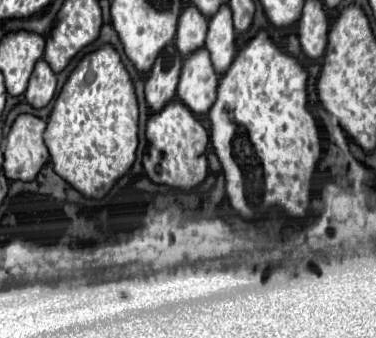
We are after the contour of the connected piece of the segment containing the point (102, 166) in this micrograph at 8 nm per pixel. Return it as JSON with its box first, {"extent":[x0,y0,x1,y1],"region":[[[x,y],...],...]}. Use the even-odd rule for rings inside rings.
{"extent":[45,45,139,199],"region":[[[103,45],[101,49],[85,55],[69,75],[47,121],[45,145],[49,149],[55,173],[63,177],[83,197],[103,199],[117,183],[117,179],[129,173],[139,145],[139,105],[129,73],[111,45]]]}

